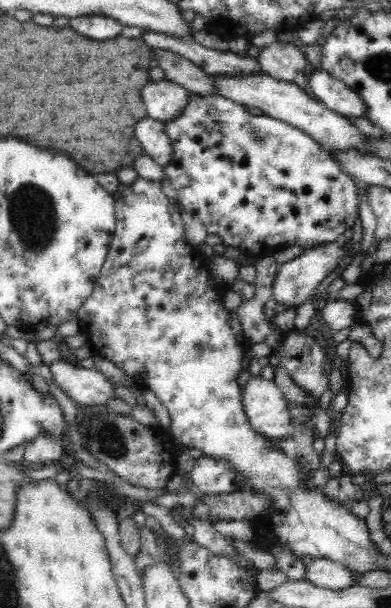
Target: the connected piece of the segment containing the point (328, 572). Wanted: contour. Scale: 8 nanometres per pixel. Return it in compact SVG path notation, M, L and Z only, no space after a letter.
M312 558L302 571L304 580L313 586L329 590L341 590L352 584L352 573L343 564L329 558Z

